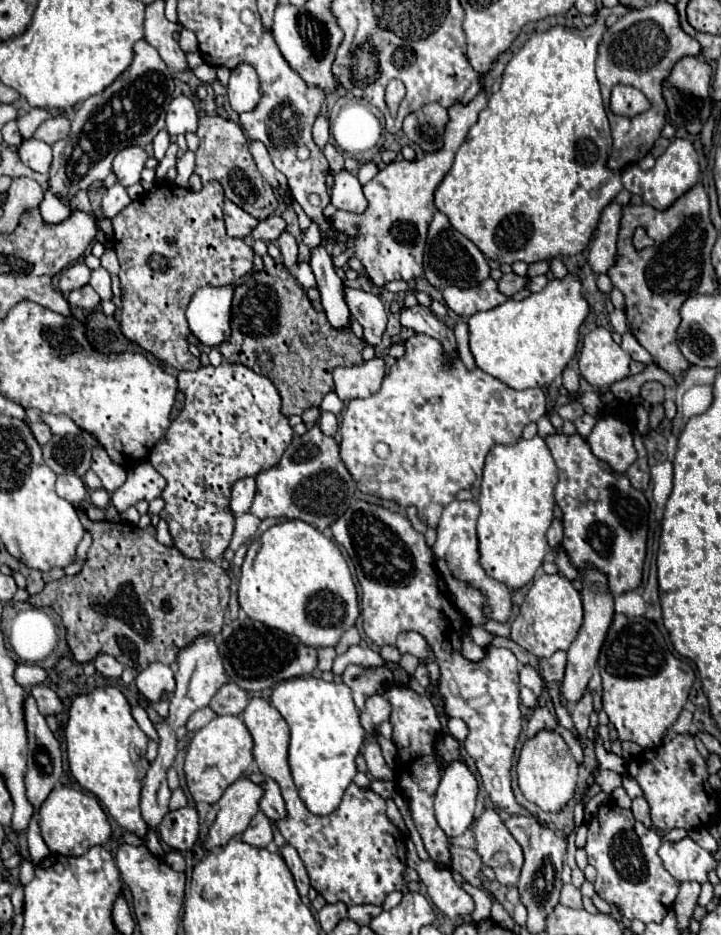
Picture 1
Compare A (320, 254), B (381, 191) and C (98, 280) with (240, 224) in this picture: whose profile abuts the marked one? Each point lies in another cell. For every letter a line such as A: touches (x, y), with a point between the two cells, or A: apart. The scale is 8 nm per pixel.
A: apart
B: apart
C: apart

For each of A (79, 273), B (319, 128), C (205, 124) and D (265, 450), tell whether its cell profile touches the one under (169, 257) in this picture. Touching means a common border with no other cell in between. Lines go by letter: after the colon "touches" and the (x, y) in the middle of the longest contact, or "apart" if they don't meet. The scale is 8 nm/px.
A: apart
B: apart
C: touches (220, 184)
D: touches (189, 369)

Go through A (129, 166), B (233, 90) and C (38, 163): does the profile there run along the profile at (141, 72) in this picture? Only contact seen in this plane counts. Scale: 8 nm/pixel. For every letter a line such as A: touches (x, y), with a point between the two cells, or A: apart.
A: touches (124, 148)
B: apart
C: touches (51, 159)

